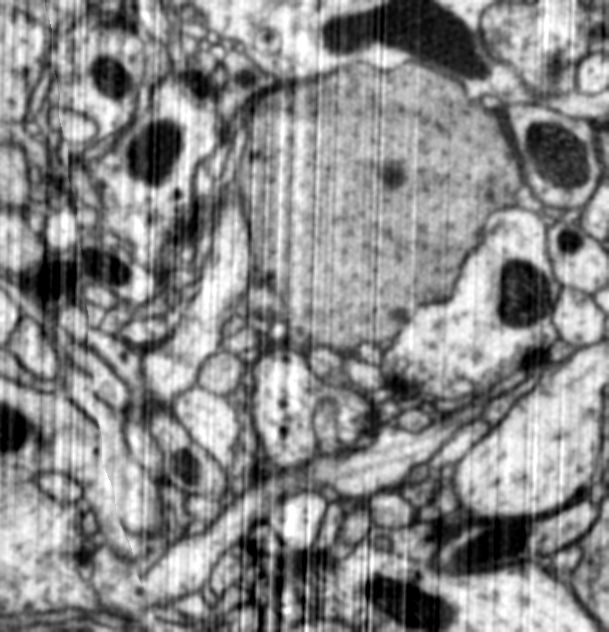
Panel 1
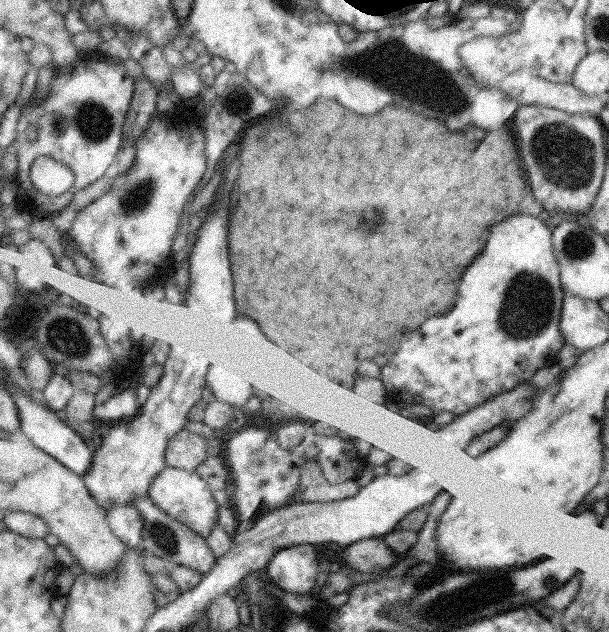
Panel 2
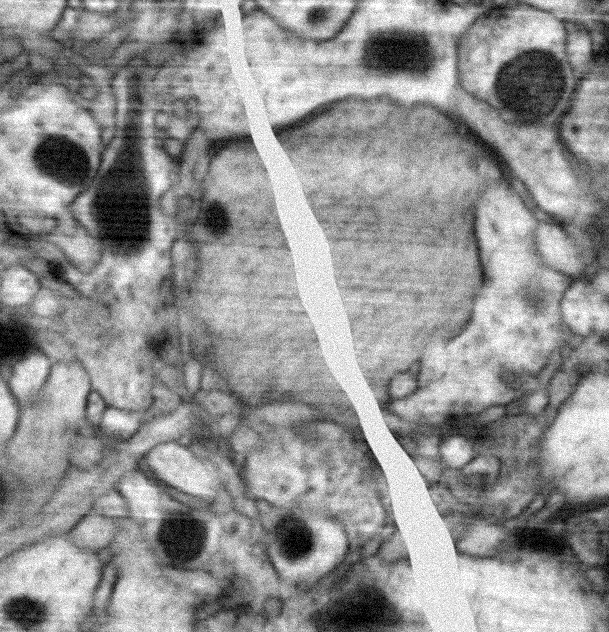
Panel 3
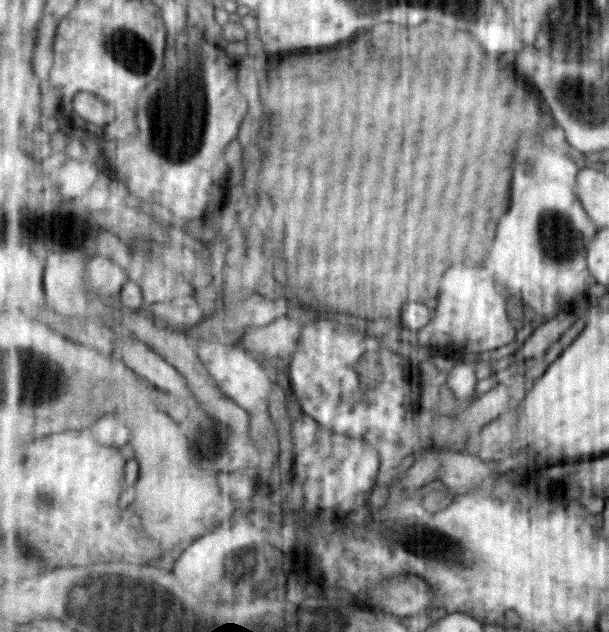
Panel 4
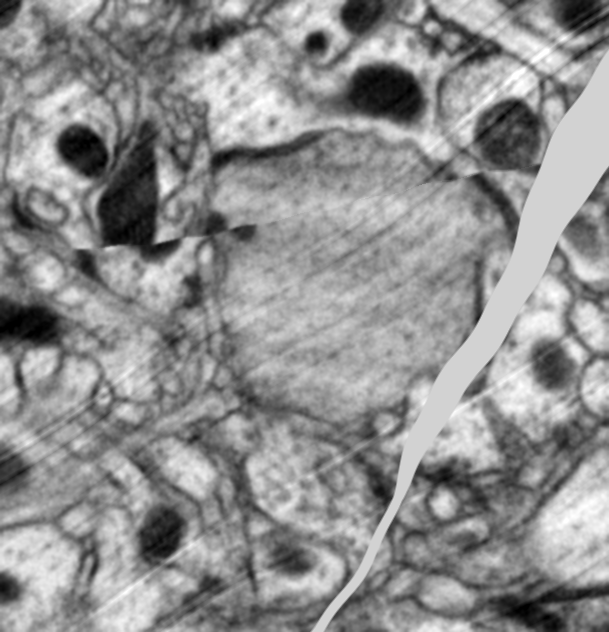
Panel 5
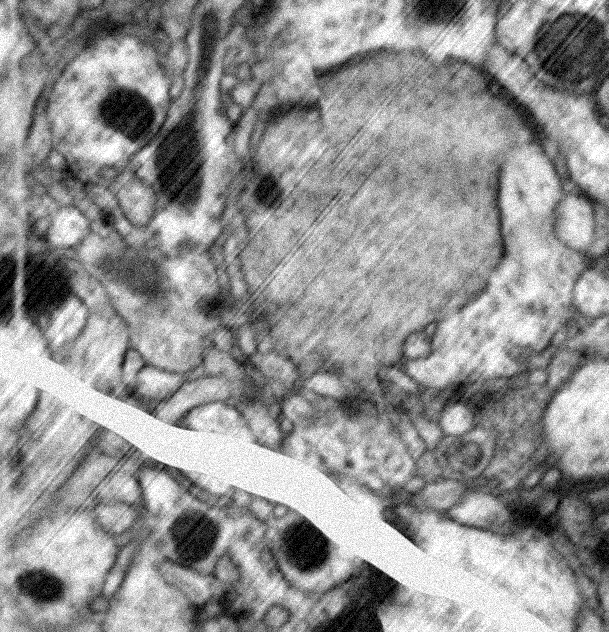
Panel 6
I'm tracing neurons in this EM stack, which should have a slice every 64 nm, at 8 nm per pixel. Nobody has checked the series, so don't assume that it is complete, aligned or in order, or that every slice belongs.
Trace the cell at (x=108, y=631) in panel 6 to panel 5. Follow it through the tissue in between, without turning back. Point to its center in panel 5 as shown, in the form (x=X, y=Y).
(x=126, y=603)

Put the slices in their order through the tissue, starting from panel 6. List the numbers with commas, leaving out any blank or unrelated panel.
6, 3, 5, 4, 1, 2

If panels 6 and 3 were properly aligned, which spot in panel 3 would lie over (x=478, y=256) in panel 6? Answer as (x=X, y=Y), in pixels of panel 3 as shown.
(x=460, y=288)

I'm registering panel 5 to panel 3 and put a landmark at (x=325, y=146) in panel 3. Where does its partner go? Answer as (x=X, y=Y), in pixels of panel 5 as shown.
(x=307, y=177)

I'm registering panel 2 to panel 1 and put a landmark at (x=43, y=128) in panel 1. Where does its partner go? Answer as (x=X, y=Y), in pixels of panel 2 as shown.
(x=14, y=147)

